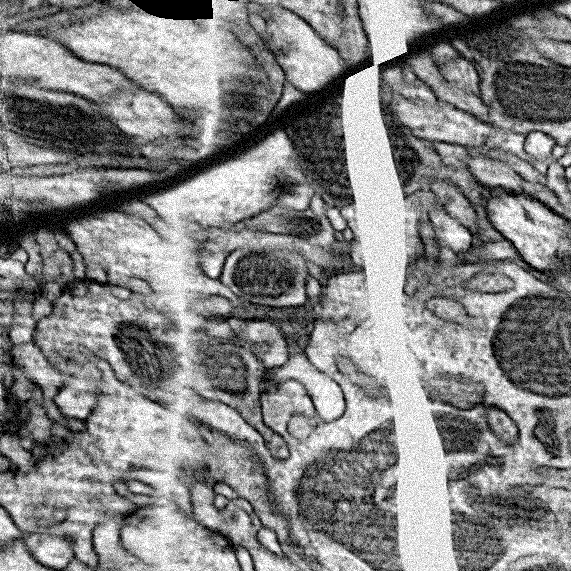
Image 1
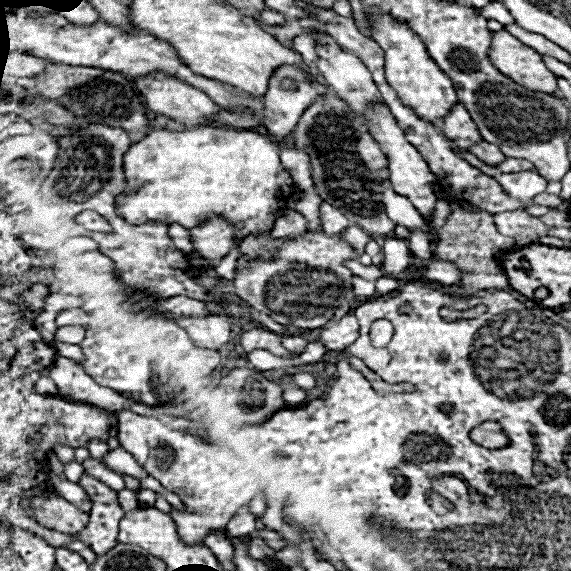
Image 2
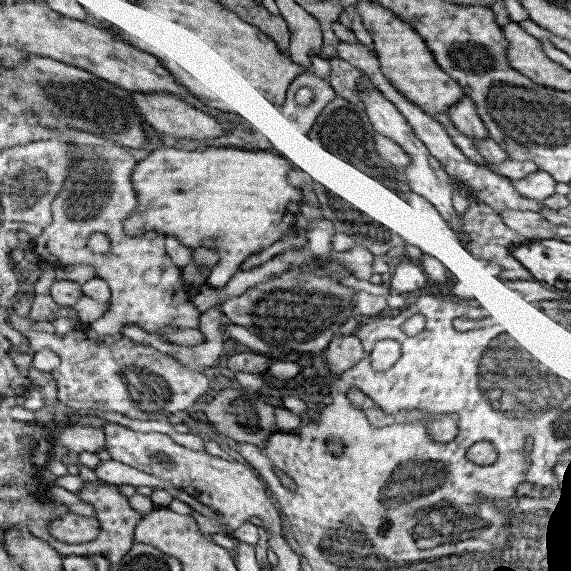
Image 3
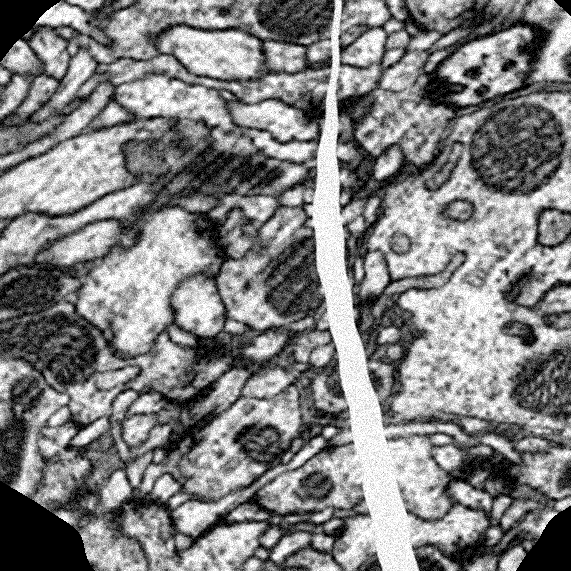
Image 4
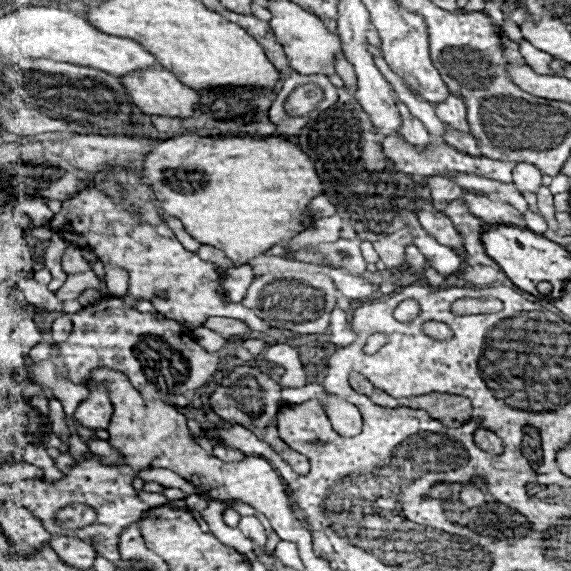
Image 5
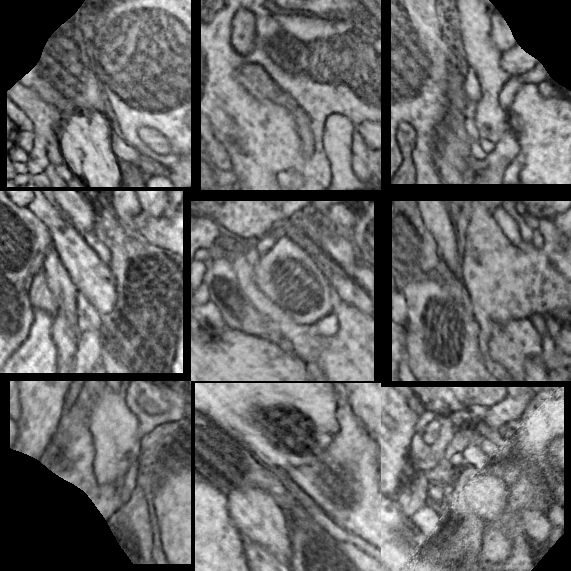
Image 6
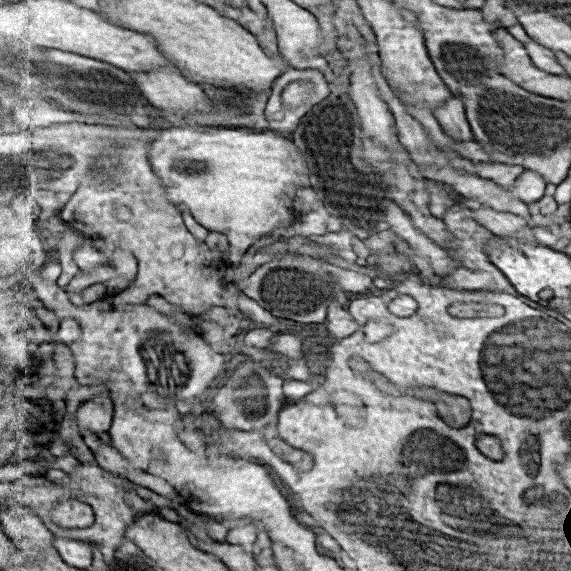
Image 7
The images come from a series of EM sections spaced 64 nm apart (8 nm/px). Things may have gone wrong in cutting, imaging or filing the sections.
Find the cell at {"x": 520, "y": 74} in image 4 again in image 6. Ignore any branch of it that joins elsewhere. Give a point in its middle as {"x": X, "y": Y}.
{"x": 85, "y": 139}

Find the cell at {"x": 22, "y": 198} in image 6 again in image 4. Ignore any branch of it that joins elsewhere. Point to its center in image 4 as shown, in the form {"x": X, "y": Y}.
{"x": 369, "y": 48}

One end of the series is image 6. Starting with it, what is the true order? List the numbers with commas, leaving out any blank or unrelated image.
6, 1, 5, 7, 3, 2, 4

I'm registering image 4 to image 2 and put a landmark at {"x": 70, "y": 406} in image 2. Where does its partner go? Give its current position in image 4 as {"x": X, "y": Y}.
{"x": 214, "y": 536}

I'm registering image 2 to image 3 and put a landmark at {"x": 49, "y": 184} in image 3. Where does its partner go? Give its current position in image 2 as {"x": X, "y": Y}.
{"x": 44, "y": 170}

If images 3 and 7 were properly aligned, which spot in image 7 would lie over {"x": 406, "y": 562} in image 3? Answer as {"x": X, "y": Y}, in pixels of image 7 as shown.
{"x": 430, "y": 532}

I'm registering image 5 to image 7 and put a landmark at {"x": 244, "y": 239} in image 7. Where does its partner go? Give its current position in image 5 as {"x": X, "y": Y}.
{"x": 242, "y": 251}

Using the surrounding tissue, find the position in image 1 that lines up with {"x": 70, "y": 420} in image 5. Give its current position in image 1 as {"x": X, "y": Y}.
{"x": 49, "y": 408}

